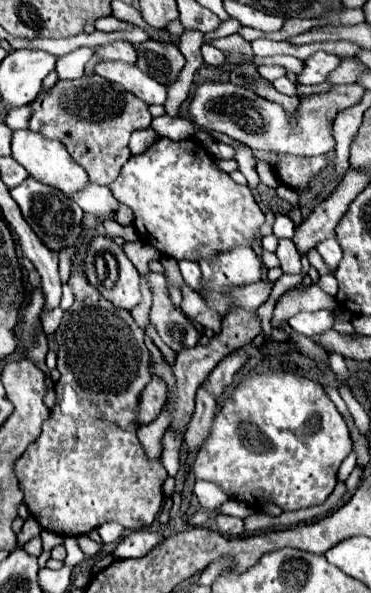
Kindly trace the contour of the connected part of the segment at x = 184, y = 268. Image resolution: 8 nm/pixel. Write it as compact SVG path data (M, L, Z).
M181 260L179 262L179 268L181 268L181 274L183 274L183 280L189 288L201 292L205 290L203 286L203 276L201 276L201 270L199 270L199 264L197 262L191 262L191 260Z

